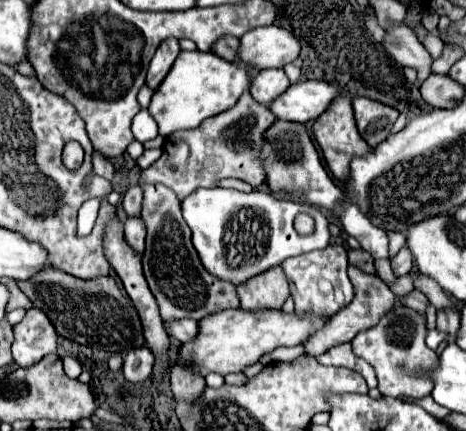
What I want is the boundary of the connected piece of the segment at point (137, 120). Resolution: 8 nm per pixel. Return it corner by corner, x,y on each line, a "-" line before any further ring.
141,109
135,117
133,117
133,125
131,125
131,131
135,135
137,141
145,143
149,139
155,139
159,133
157,133
157,123
155,119
149,115
147,109

